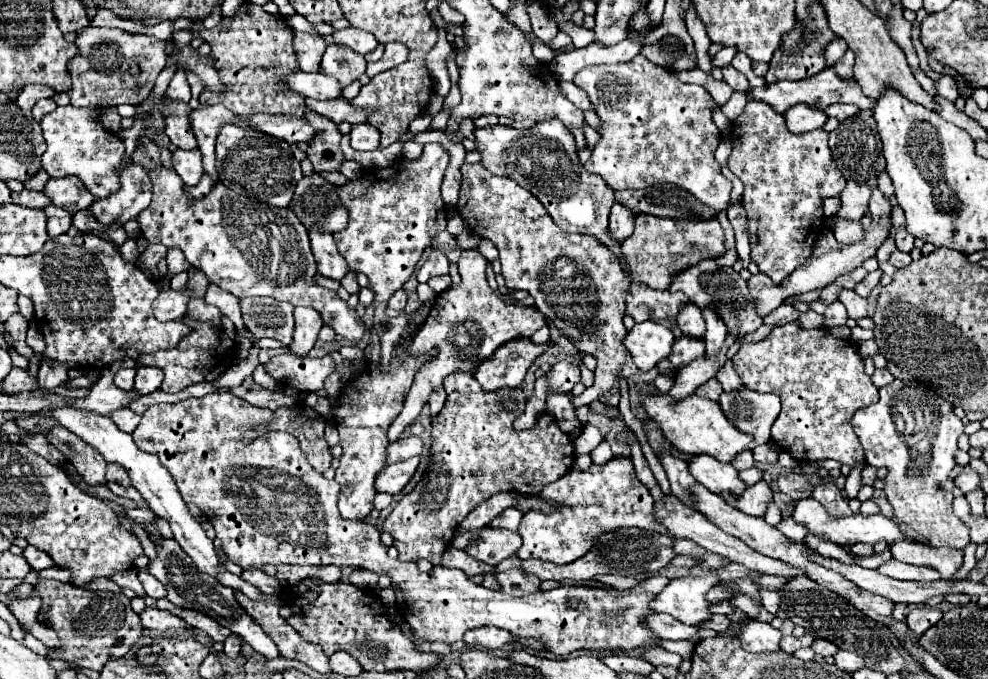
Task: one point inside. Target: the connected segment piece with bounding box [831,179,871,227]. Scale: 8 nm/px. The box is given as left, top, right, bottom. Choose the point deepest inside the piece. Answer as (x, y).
(854, 198)

